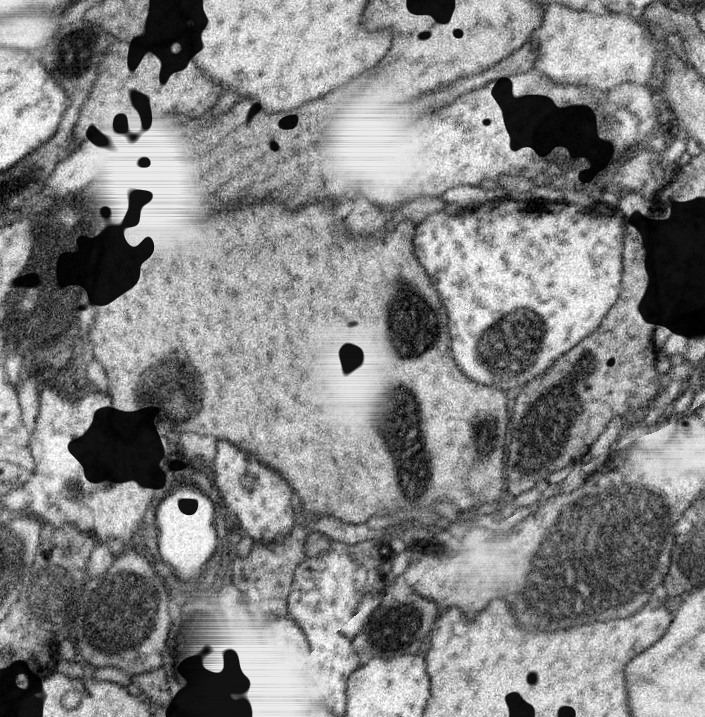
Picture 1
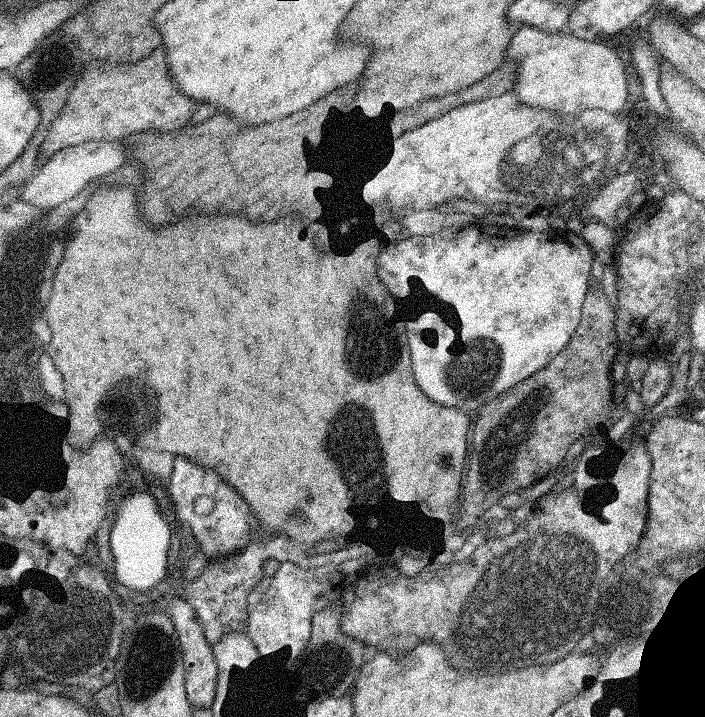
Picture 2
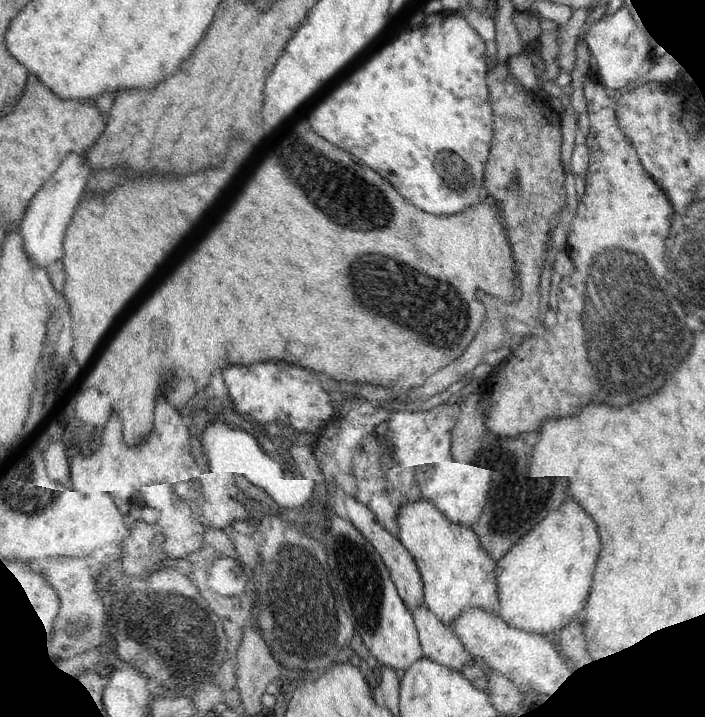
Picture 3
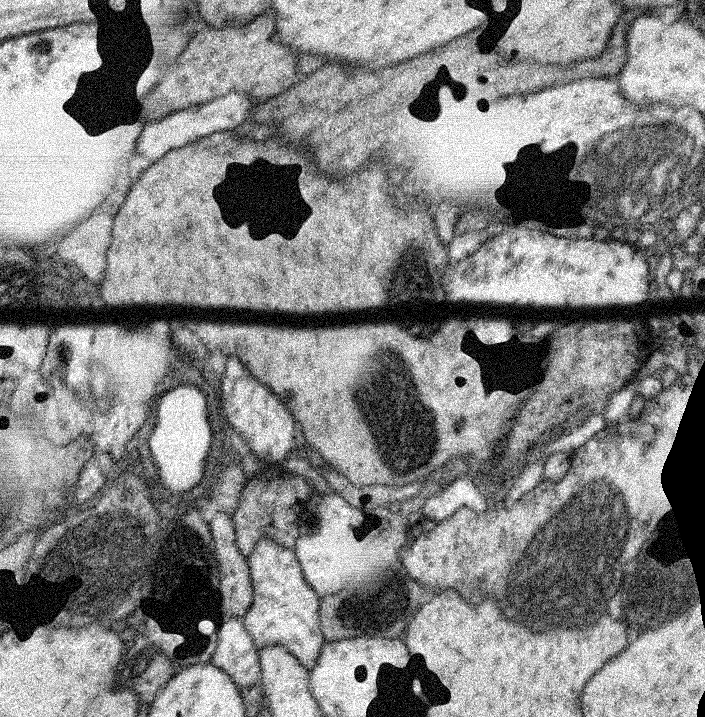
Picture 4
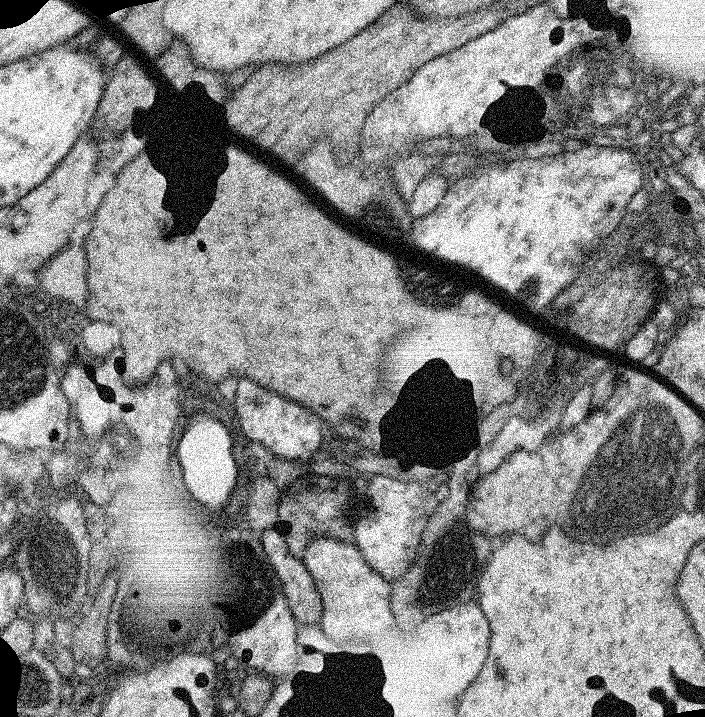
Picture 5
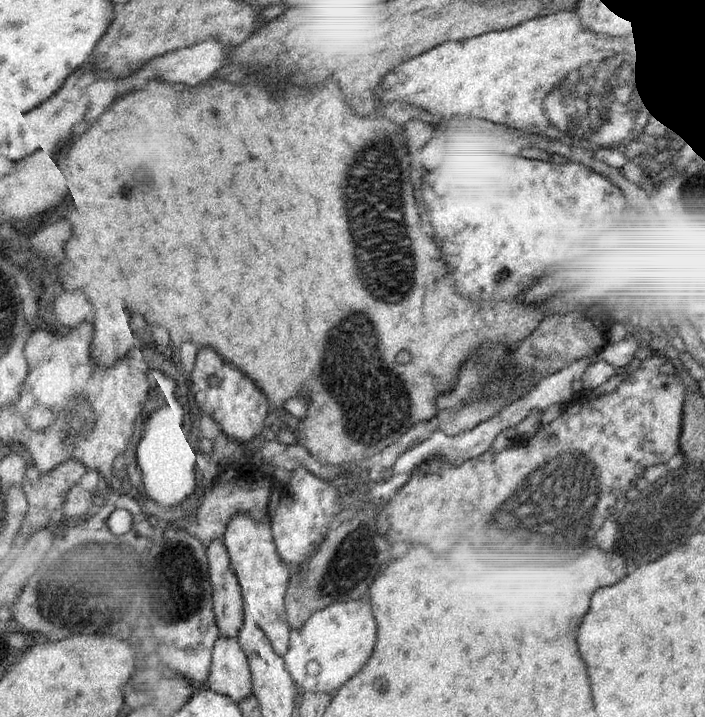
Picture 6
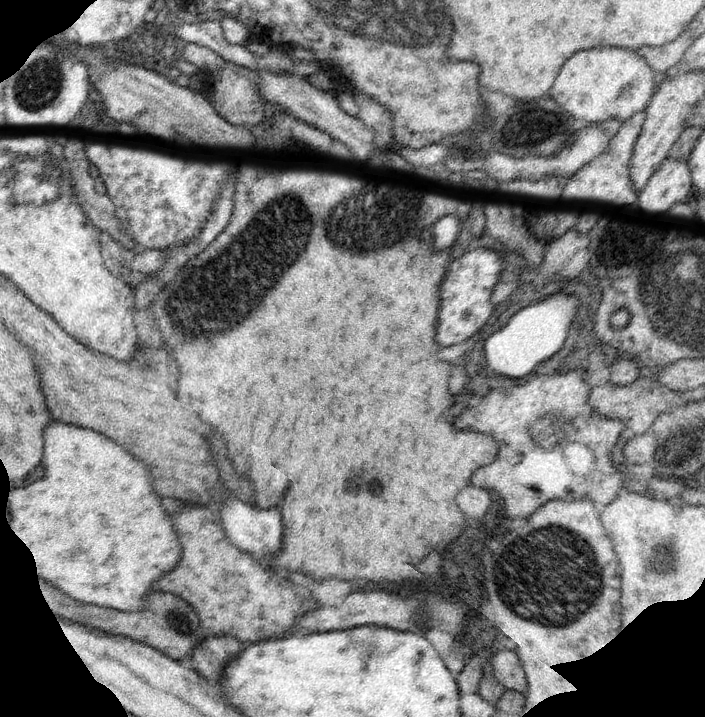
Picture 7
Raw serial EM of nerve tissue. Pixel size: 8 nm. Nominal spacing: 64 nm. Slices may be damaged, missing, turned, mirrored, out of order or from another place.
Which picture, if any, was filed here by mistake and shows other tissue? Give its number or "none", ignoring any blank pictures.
none

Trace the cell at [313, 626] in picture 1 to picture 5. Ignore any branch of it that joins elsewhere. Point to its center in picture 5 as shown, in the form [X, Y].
[387, 534]

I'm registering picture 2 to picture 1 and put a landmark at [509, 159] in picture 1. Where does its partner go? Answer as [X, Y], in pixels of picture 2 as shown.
[471, 188]

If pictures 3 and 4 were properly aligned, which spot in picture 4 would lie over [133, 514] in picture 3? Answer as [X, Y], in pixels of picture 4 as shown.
[52, 365]

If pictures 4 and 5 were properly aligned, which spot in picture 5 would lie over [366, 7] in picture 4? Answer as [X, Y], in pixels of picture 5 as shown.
[271, 18]

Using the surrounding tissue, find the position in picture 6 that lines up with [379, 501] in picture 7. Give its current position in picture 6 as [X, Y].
[112, 186]

